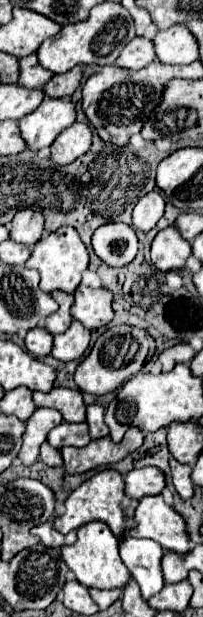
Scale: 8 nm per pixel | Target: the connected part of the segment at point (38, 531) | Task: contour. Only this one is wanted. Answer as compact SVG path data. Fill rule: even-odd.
M47 521L47 523L41 523L37 527L33 527L33 535L37 535L47 547L63 547L63 545L71 545L77 537L75 537L75 531L67 533L67 535L61 535L55 527L53 527L53 521Z

